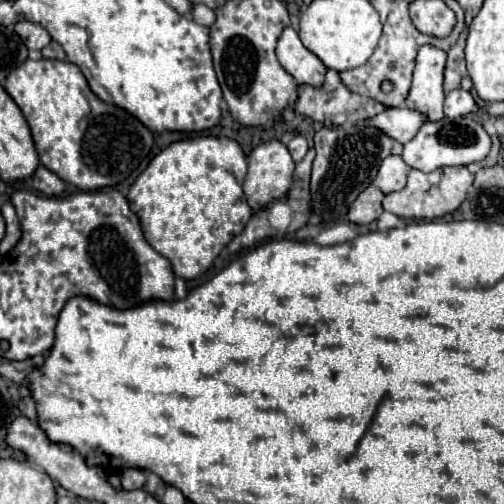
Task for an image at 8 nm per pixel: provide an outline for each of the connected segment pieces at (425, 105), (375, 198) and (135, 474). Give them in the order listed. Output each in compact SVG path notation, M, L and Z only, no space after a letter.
M422 45L416 55L412 89L406 97L406 107L426 113L428 121L436 121L444 117L442 81L444 81L446 59L448 59L446 51L434 45Z
M368 185L352 203L352 207L348 211L348 219L356 225L368 225L368 223L376 221L384 211L382 199L384 199L384 193L380 189L376 189L374 185Z
M122 469L118 475L120 475L124 491L142 489L142 485L146 481L146 471L140 471L140 469Z

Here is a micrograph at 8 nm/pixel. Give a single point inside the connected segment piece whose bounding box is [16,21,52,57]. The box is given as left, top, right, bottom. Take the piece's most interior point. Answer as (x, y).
(35, 38)

